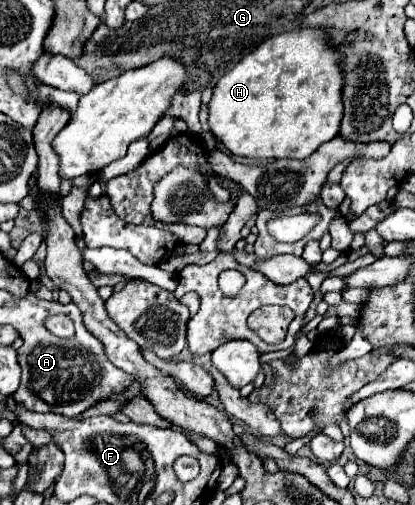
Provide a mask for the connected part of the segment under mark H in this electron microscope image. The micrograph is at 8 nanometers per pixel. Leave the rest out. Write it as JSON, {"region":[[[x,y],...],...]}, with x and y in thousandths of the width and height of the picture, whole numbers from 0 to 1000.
{"region":[[[718,55],[646,75],[520,162],[516,190],[501,206],[506,261],[569,309],[607,317],[742,313],[771,285],[800,277],[819,257],[829,170],[819,111],[824,107],[795,91],[781,55]]]}

